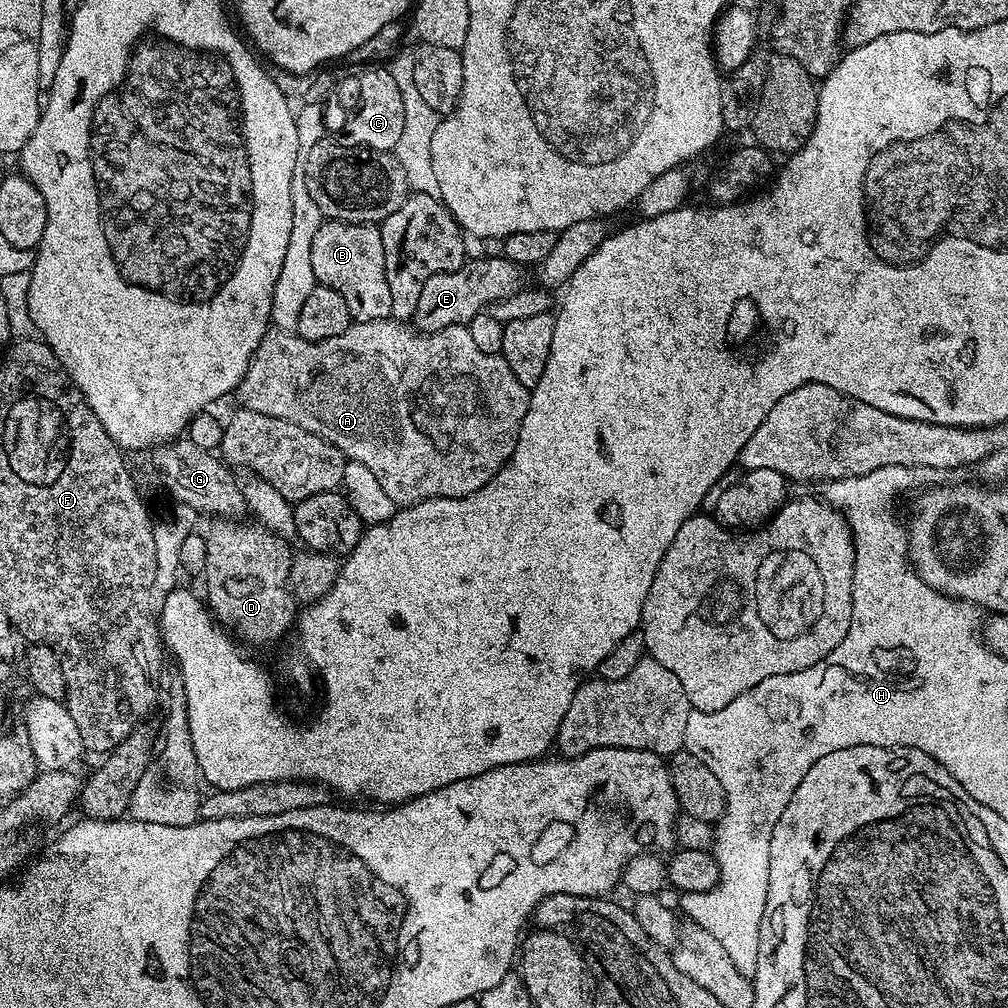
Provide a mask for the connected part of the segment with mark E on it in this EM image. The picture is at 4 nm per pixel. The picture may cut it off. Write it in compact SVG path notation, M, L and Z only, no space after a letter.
M486 254L477 260L465 259L458 270L426 278L426 286L422 286L422 295L418 297L418 310L414 310L412 315L416 331L437 332L449 328L451 324L467 326L476 315L487 310L494 302L510 298L510 294L525 287L524 272L521 265L510 262L502 254Z

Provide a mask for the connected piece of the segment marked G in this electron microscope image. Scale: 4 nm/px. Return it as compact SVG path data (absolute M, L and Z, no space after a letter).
M177 438L159 445L152 454L152 464L156 467L161 482L168 487L169 494L177 500L175 502L177 505L191 508L196 514L205 512L208 518L240 518L249 511L240 484L232 481L233 469L215 451L207 452L202 450L202 446L194 446L194 442L190 442L186 438Z

